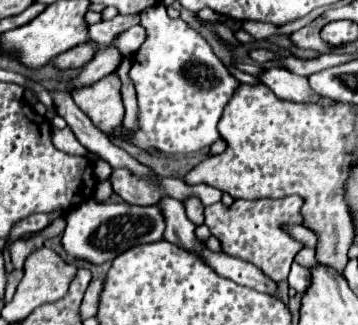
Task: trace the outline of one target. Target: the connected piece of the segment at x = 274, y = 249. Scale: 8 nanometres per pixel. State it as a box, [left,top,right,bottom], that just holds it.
[204,196,304,282]

